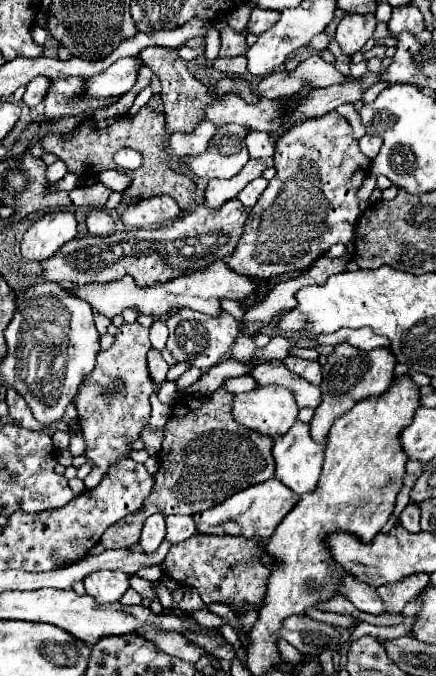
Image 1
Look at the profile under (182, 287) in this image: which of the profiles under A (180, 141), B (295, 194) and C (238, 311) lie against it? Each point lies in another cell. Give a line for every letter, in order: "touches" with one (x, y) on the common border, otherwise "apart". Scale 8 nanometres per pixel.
A: apart
B: touches (243, 274)
C: touches (229, 299)

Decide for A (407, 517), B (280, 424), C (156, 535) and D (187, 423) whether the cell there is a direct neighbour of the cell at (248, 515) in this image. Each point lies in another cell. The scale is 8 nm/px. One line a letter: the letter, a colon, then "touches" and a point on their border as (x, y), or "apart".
A: apart
B: apart
C: apart
D: touches (232, 495)

